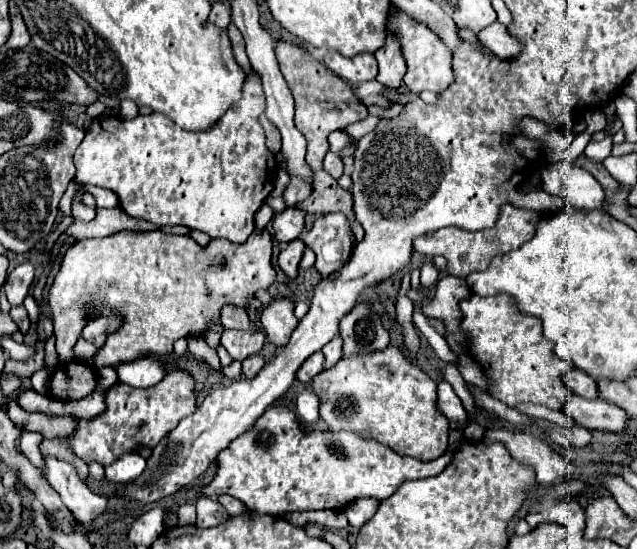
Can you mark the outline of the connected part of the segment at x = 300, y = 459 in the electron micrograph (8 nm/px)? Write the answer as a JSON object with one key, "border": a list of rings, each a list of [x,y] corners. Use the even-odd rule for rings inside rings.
{"border":[[[272,406],[260,416],[260,432],[238,436],[218,454],[216,476],[202,488],[202,494],[208,498],[228,494],[244,502],[248,510],[272,516],[326,508],[342,510],[346,504],[366,496],[384,500],[406,480],[440,474],[452,460],[450,450],[458,440],[462,440],[462,431],[450,430],[448,452],[434,462],[420,462],[410,456],[398,456],[388,446],[348,430],[306,430],[292,410]]]}

